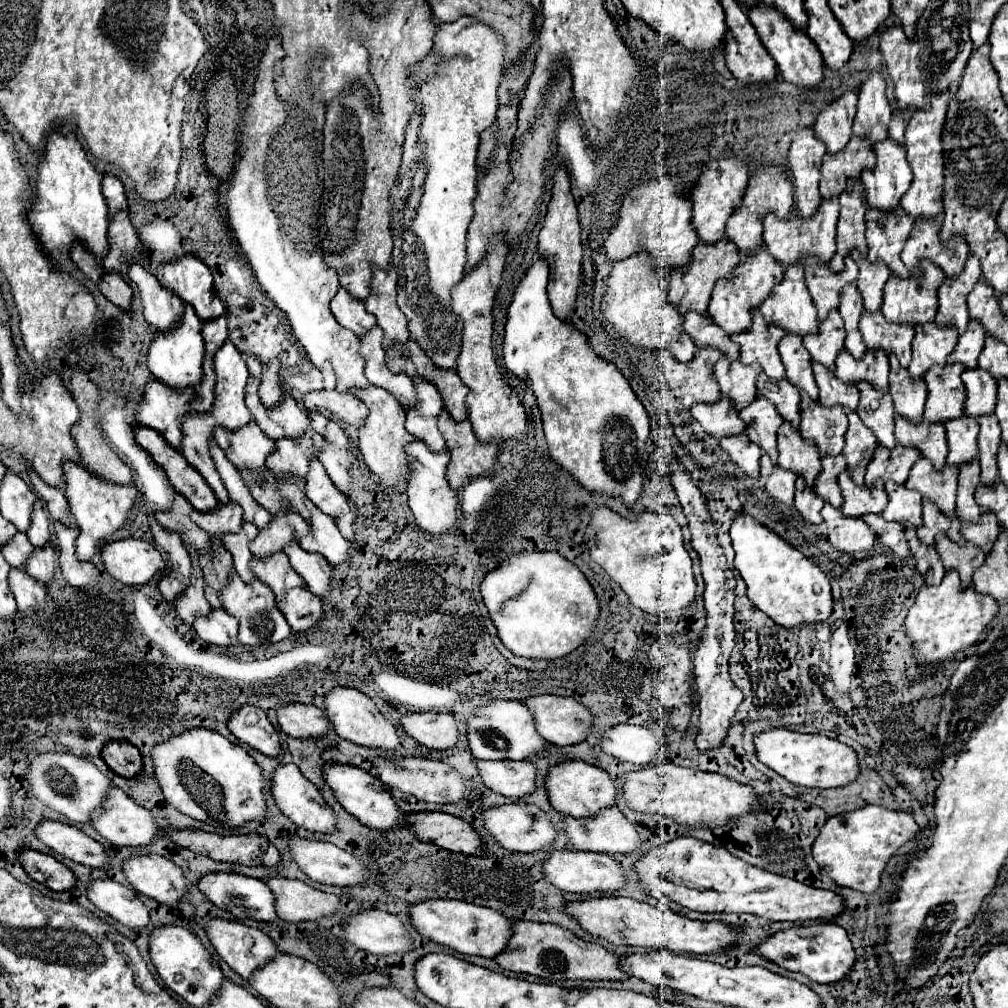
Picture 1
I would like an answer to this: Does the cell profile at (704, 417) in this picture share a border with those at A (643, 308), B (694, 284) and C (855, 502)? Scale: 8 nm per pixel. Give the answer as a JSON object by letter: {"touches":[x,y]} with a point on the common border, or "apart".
{"A":"apart","B":"apart","C":"apart"}

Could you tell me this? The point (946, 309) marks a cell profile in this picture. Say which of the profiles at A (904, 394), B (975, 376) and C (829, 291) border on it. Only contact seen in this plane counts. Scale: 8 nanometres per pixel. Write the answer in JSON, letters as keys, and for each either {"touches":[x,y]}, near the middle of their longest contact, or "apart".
{"A":"apart","B":"apart","C":"apart"}

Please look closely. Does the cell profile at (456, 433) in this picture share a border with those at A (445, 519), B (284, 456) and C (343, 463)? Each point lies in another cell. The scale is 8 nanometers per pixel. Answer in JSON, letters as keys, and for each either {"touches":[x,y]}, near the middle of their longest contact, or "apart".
{"A":{"touches":[445,470]},"B":"apart","C":"apart"}

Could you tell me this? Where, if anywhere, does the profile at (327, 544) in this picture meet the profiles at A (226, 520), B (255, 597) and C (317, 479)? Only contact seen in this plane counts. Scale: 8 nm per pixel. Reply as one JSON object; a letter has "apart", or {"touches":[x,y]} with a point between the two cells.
{"A":"apart","B":"apart","C":{"touches":[330,517]}}

